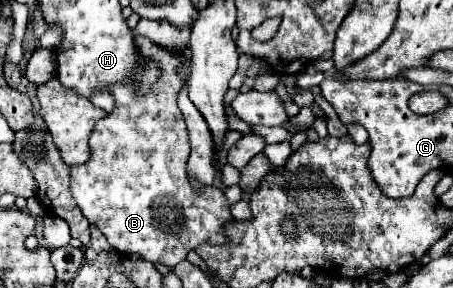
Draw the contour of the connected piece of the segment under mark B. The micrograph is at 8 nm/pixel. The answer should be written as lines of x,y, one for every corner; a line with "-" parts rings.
137,37
137,47
143,53
149,53
161,65
161,77
145,97
137,99
133,95
131,85
117,83
111,87
111,95
115,97
115,109
103,117
89,137
91,157
83,165
71,167
71,193
83,215
101,229
107,237
109,245
119,253
139,253
145,261
163,263
167,267
175,267
185,261
191,249
197,249
201,243
223,243
221,227
229,223
233,217
229,213
229,203
221,189
209,187
203,195
195,195
187,181
187,157
189,157
189,139
183,115
177,107
177,93
181,85
189,77
189,53
183,55
183,67
179,69
179,55
173,55
157,45
153,45
145,37

